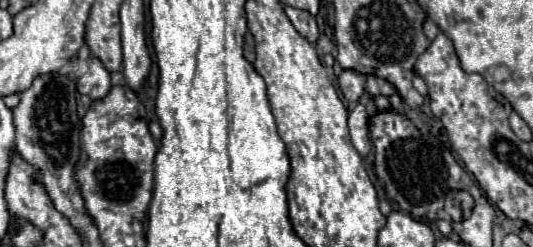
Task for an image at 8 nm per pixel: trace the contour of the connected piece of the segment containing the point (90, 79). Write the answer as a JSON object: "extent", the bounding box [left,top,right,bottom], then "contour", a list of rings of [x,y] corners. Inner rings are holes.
{"extent":[77,58,111,100],"contour":[[[99,58],[87,60],[87,66],[89,66],[89,70],[77,80],[77,90],[81,94],[87,94],[91,100],[103,98],[107,94],[107,90],[111,88],[109,72],[105,70],[105,66],[101,64]]]}

